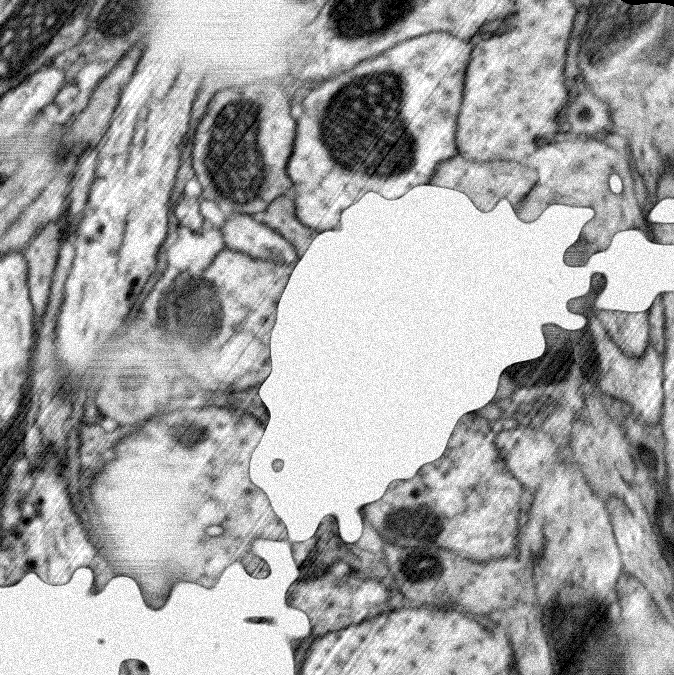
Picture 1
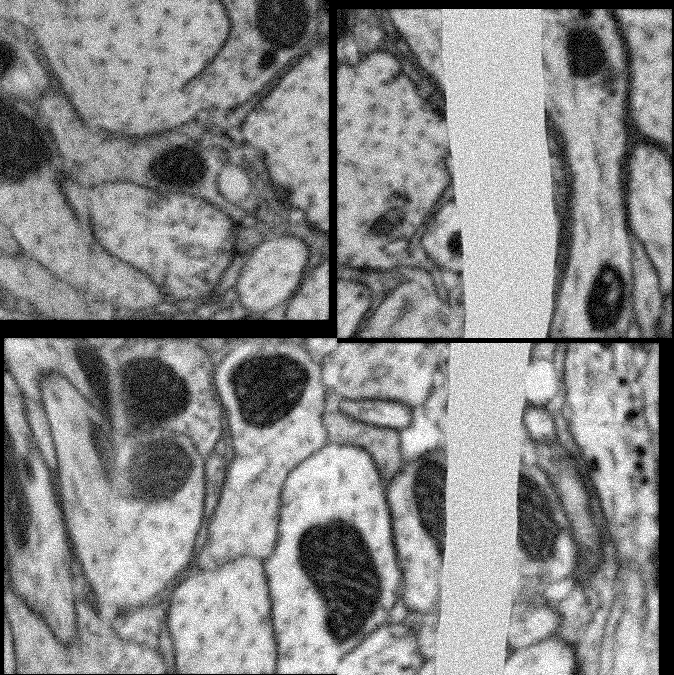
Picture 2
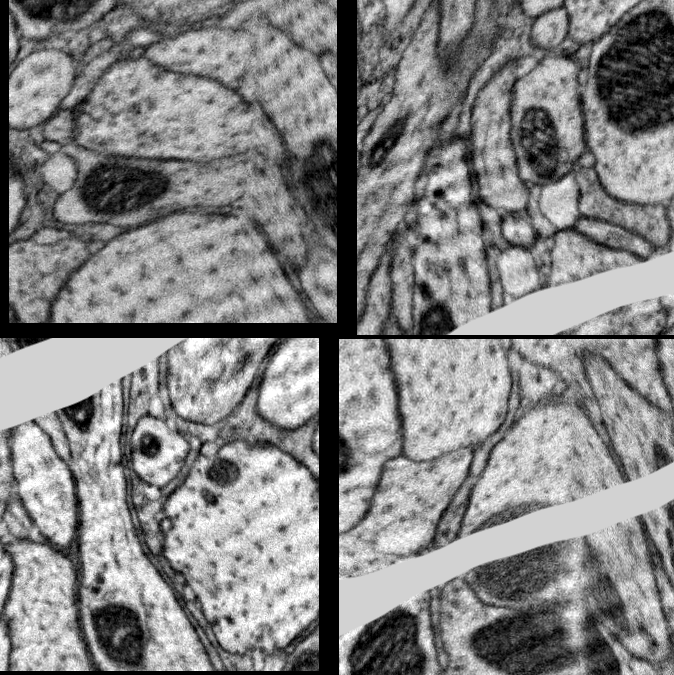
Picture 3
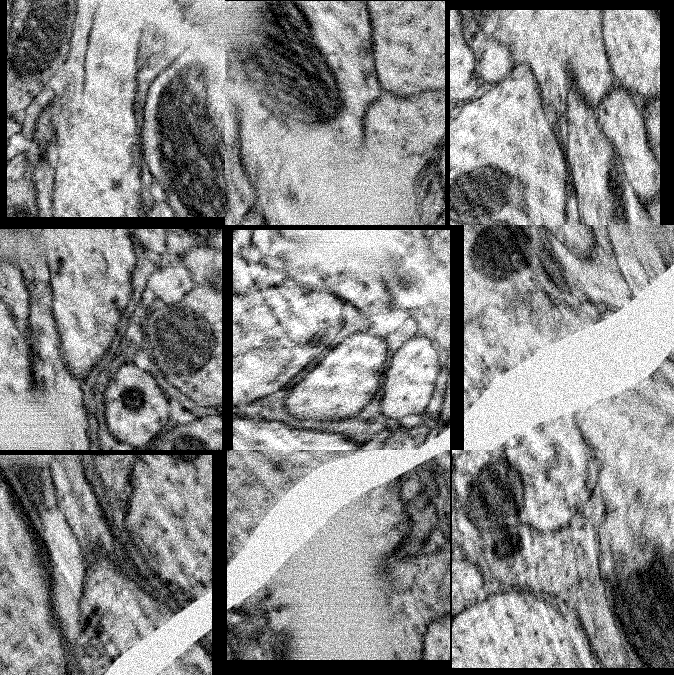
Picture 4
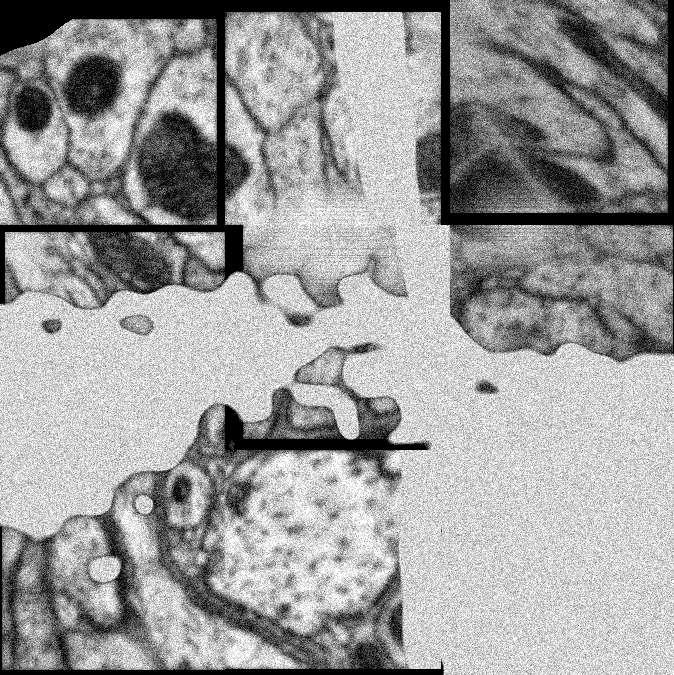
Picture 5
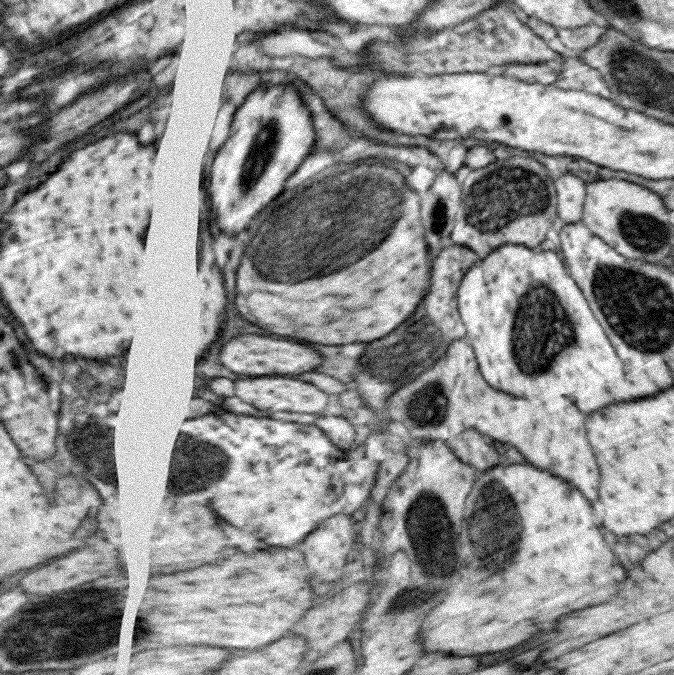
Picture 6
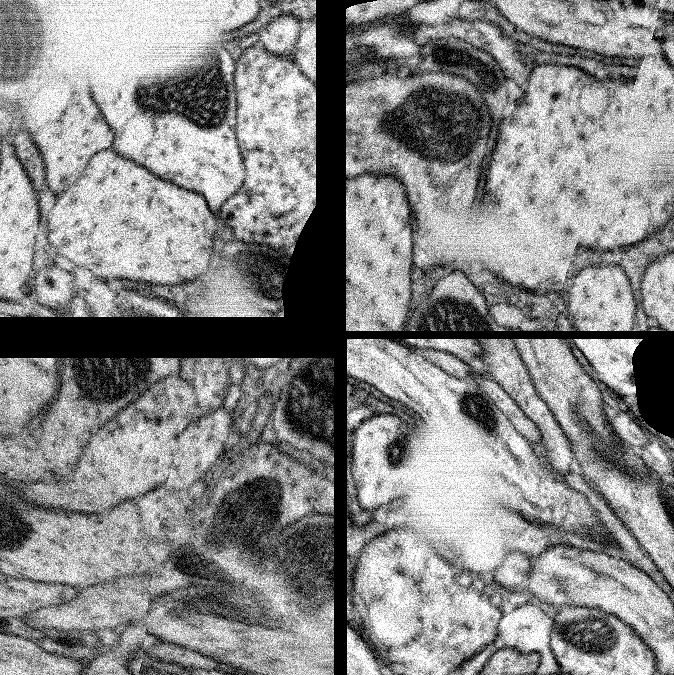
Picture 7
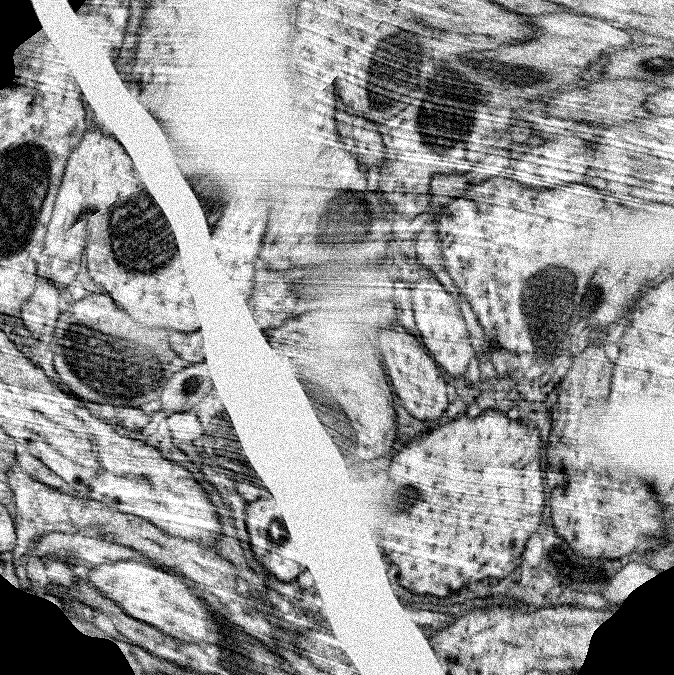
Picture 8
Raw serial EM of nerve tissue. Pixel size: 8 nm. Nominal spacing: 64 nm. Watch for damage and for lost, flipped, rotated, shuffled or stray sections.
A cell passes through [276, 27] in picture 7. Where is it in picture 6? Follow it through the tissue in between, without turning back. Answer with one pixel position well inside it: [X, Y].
[570, 195]

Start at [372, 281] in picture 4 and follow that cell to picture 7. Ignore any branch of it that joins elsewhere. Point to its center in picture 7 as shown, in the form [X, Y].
[503, 664]

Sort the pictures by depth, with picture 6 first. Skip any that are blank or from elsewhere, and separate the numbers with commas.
6, 8, 4, 1, 5, 2, 3, 7

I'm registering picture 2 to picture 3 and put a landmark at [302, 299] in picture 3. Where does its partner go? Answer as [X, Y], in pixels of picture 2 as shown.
[45, 63]

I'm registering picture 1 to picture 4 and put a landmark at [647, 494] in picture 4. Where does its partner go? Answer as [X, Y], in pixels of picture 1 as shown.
[580, 543]

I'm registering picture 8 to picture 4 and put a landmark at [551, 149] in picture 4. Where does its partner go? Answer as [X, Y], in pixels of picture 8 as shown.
[381, 3]

